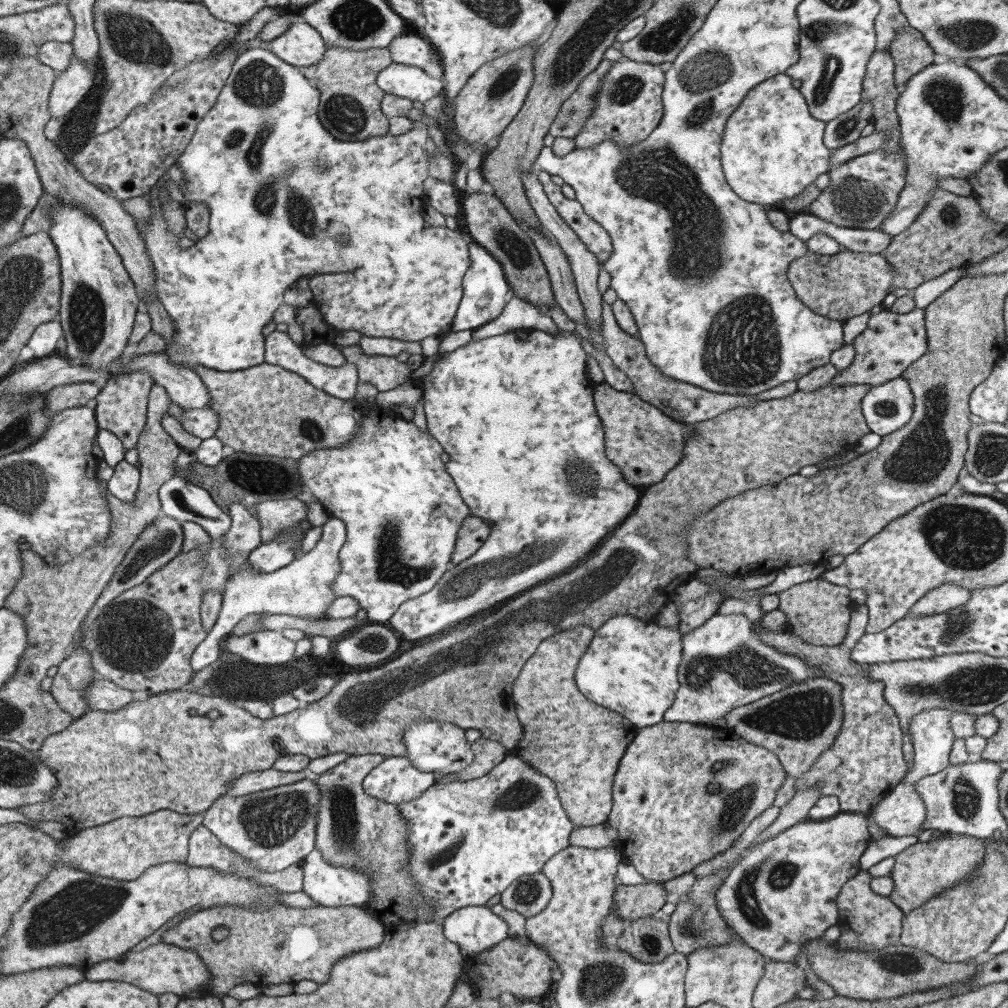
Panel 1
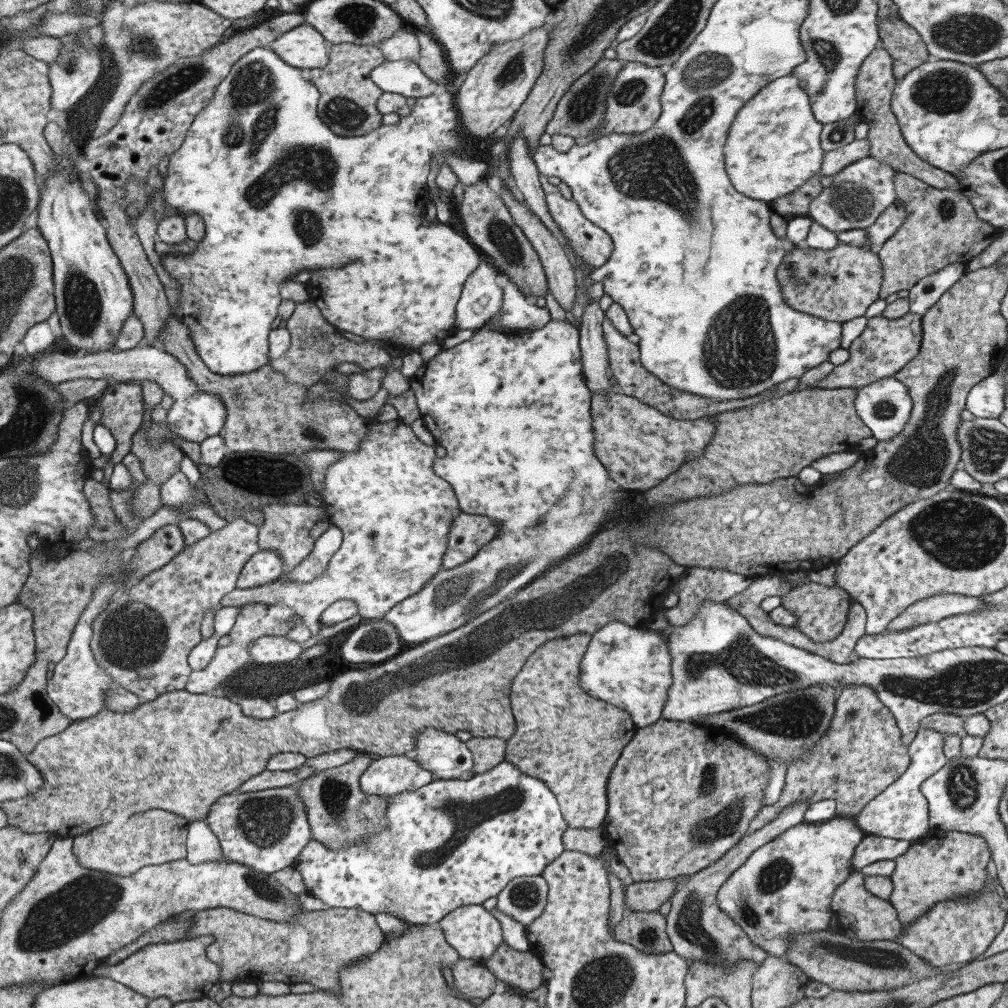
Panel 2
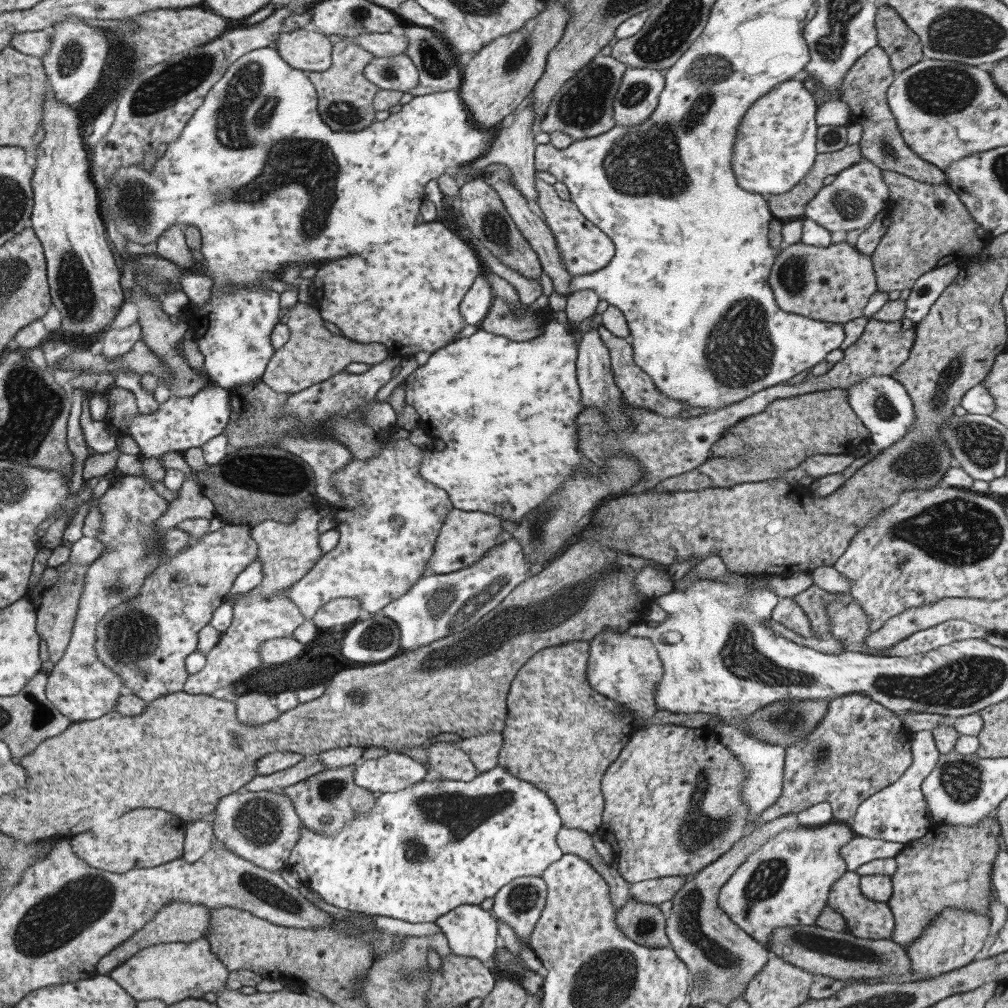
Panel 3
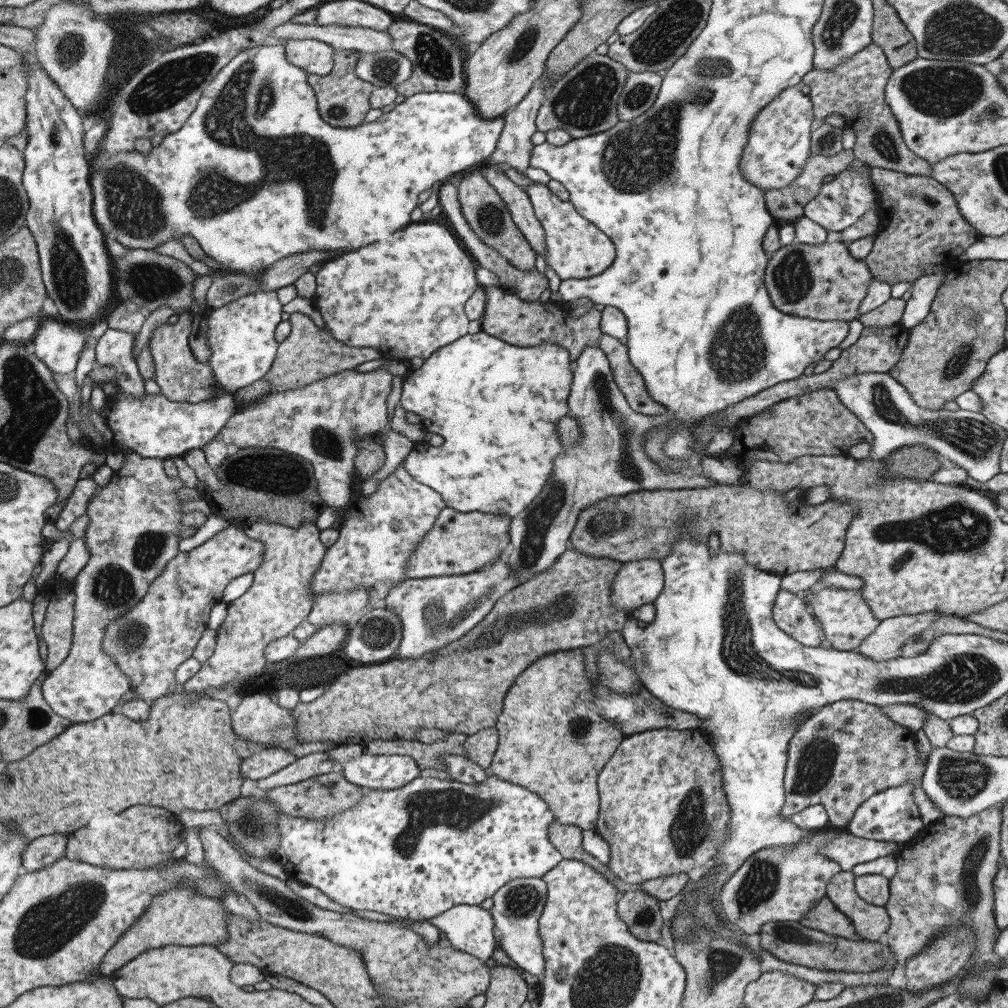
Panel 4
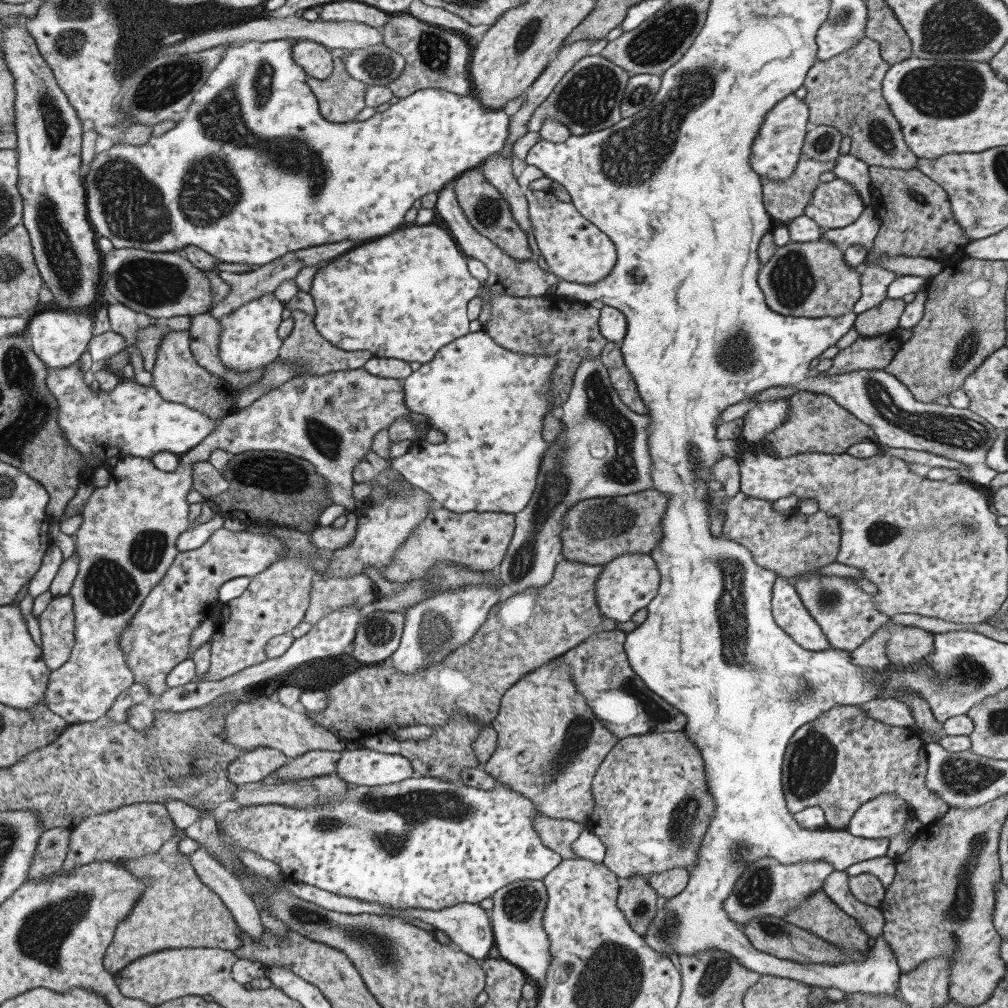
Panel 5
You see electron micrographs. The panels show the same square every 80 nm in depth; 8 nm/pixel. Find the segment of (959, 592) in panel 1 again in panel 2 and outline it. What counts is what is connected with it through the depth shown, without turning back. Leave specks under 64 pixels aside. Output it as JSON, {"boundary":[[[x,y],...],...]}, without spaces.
{"boundary":[[[935,593],[929,598],[922,598],[910,604],[899,613],[899,616],[891,620],[883,631],[900,631],[918,624],[934,623],[948,616],[976,612],[983,607],[984,602],[980,602],[978,597],[957,593]]]}

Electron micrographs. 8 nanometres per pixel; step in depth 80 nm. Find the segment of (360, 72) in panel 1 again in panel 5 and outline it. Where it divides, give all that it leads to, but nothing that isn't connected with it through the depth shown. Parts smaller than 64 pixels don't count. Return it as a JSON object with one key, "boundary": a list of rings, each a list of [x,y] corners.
{"boundary":[[[339,56],[332,57],[332,71],[327,78],[317,80],[306,77],[306,84],[311,90],[319,114],[329,122],[351,122],[363,110],[367,85],[351,78]]]}

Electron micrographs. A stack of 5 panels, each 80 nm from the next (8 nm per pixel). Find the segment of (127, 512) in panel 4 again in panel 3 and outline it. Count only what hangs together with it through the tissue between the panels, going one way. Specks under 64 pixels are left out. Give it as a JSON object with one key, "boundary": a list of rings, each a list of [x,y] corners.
{"boundary":[[[139,458],[143,470],[141,477],[115,472],[104,494],[97,499],[102,524],[95,538],[104,544],[104,551],[85,571],[70,639],[61,658],[46,677],[44,695],[57,712],[72,723],[96,720],[112,711],[119,695],[126,691],[119,676],[96,656],[94,630],[98,620],[114,606],[138,595],[139,587],[147,576],[165,560],[160,550],[165,529],[156,528],[156,520],[163,516],[169,504],[151,487],[151,483],[163,480],[163,469],[157,458]]]}

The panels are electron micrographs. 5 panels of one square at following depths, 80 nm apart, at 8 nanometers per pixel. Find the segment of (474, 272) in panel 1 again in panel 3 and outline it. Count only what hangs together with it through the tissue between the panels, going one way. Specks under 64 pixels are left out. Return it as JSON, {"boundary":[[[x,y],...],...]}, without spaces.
{"boundary":[[[481,272],[472,280],[471,286],[463,295],[458,309],[464,324],[477,324],[485,318],[492,305],[494,294],[486,274]]]}

